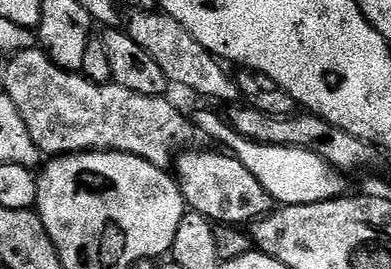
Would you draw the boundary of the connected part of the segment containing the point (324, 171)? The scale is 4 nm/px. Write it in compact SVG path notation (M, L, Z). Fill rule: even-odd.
M198 110L194 111L195 118L193 114L193 122L198 133L200 130L205 137L220 142L223 145L220 147L226 148L232 155L237 156L276 203L283 206L296 206L344 197L344 175L325 160L318 158L312 150L293 150L289 146L266 146L254 142L238 134L224 115L222 118L211 110Z

